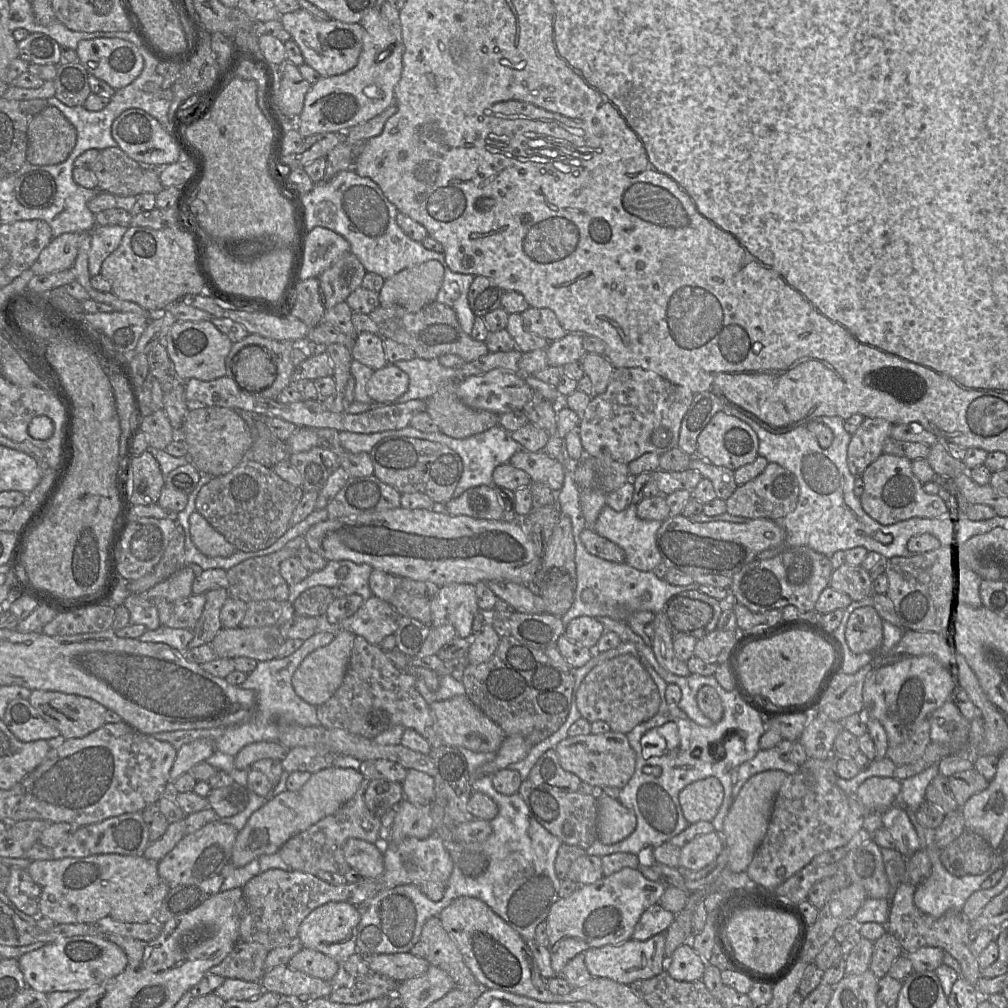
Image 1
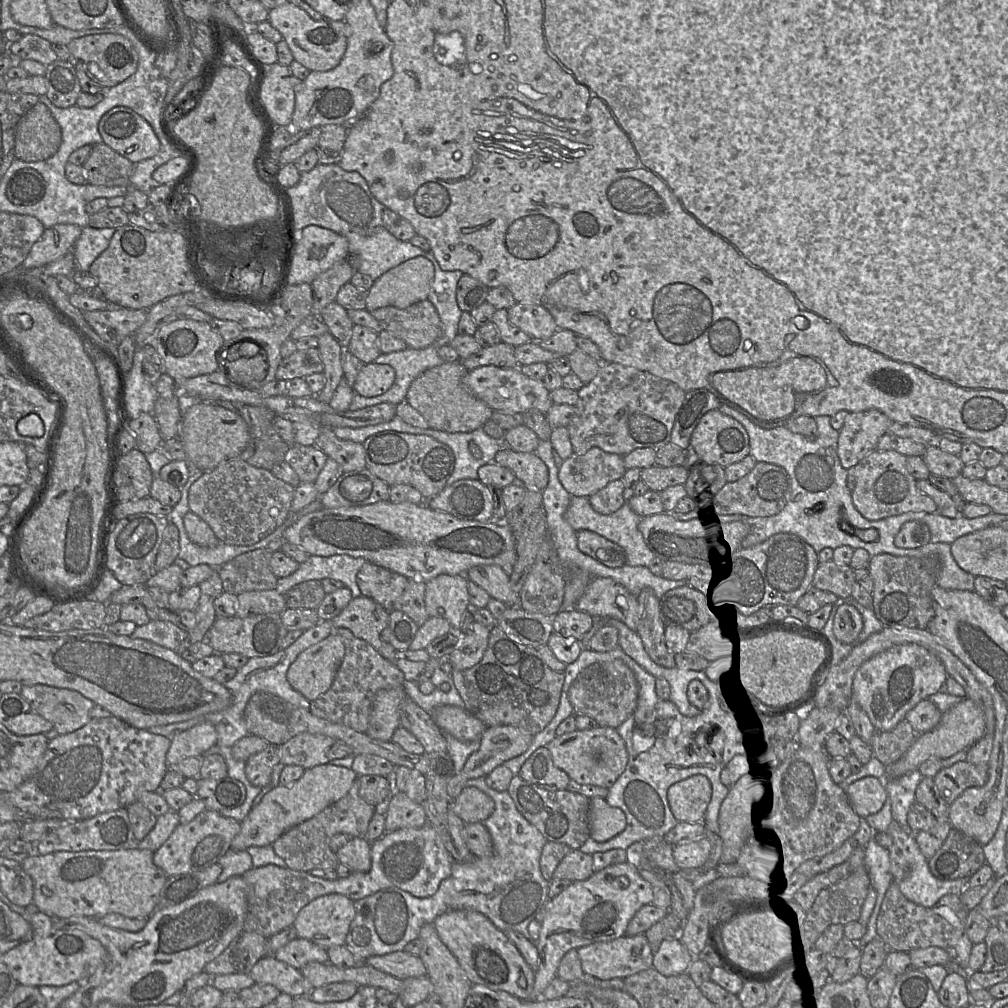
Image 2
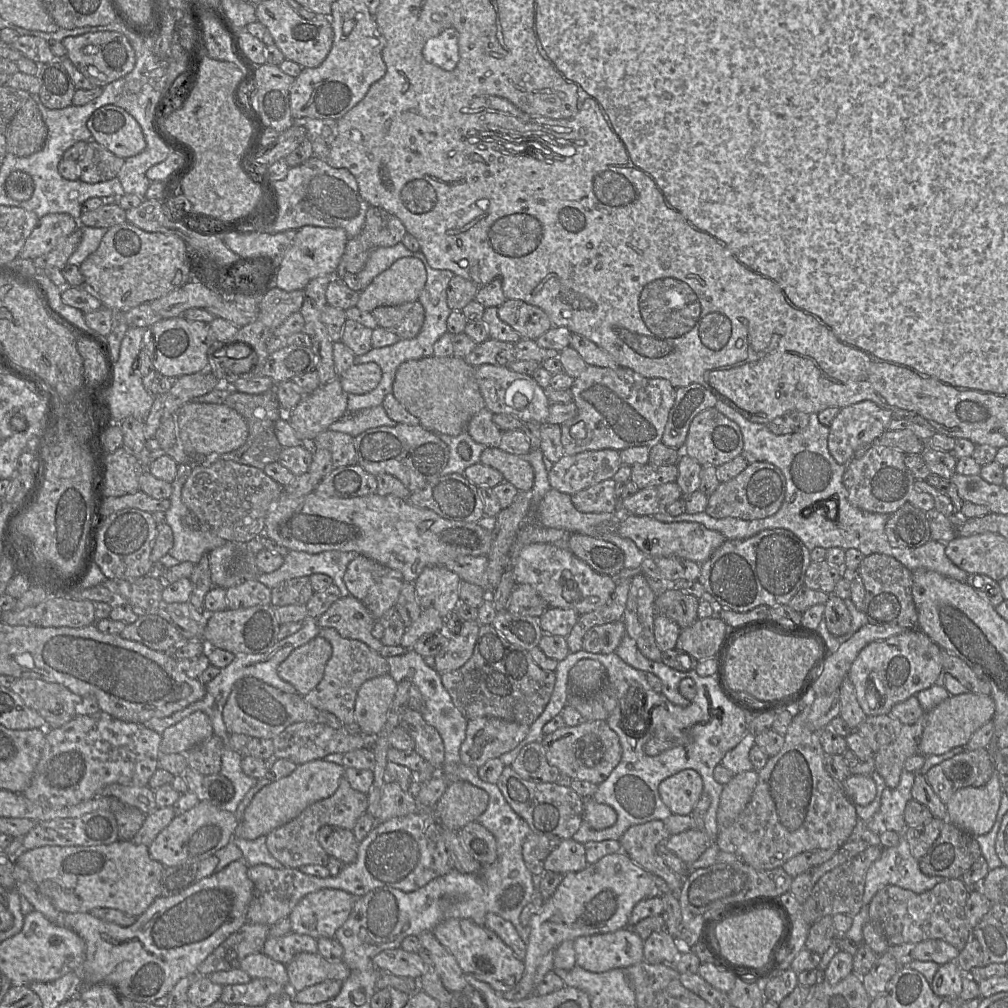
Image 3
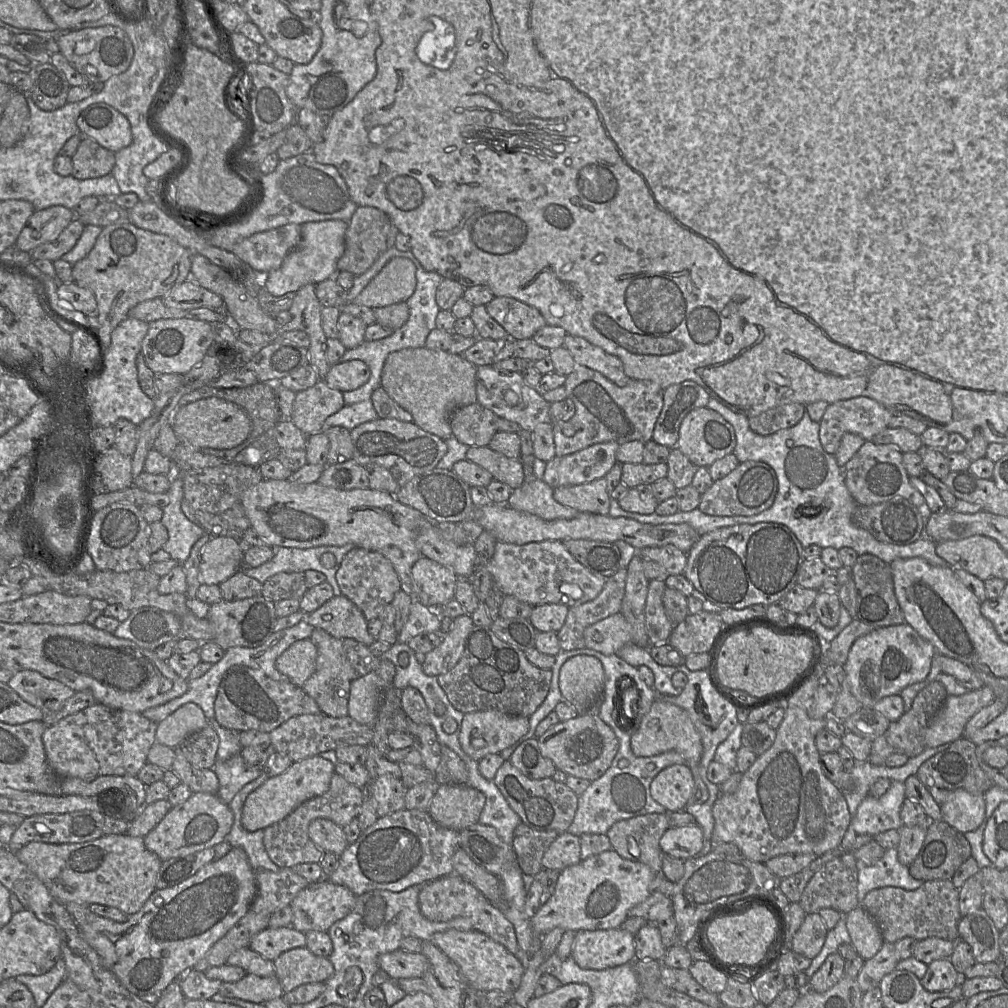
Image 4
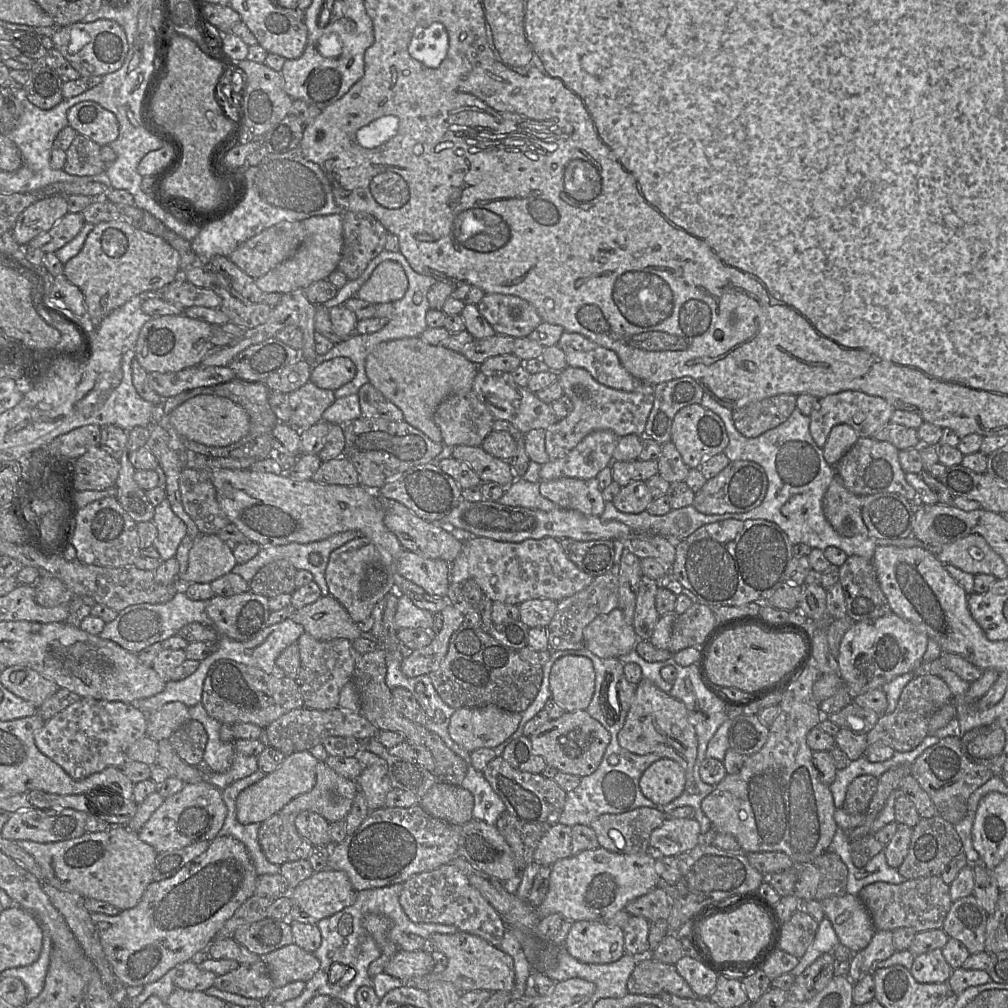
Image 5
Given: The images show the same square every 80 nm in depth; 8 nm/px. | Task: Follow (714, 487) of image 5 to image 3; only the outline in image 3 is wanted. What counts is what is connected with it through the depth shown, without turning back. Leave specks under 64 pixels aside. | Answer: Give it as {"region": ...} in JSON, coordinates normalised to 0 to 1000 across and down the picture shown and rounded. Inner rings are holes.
{"region":[[[745,458],[730,473],[713,480],[702,492],[699,508],[711,515],[720,513],[739,516],[757,515],[768,511],[774,505],[778,493],[779,475],[775,466],[763,458]]]}

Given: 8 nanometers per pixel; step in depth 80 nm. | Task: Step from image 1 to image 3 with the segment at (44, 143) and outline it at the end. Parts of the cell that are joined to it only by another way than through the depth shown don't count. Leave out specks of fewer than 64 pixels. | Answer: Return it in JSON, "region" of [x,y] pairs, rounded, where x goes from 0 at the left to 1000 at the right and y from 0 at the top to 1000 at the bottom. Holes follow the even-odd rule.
{"region":[[[29,97],[7,126],[7,150],[18,156],[28,156],[43,147],[46,133],[41,112],[36,102]]]}

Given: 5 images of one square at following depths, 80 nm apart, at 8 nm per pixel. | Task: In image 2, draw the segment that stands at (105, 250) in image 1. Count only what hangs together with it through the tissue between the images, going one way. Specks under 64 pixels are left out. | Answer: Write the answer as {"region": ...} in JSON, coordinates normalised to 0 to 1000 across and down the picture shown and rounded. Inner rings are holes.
{"region":[[[81,226],[80,233],[72,245],[74,267],[87,270],[93,258],[108,244],[114,229],[113,226]]]}

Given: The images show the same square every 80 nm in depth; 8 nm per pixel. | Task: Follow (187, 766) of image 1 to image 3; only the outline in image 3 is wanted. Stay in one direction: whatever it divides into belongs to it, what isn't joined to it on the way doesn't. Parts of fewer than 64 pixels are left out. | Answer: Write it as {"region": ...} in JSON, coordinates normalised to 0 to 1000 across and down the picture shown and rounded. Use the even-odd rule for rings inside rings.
{"region":[[[193,705],[179,716],[167,721],[160,729],[159,747],[185,748],[189,742],[212,728],[205,708]]]}

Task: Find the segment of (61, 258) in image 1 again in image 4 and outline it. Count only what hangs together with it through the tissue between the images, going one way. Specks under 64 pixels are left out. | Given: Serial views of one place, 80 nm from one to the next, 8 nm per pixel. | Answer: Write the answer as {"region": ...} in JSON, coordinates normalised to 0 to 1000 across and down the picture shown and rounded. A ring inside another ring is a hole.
{"region":[[[51,204],[35,208],[21,228],[16,245],[30,250],[37,244],[55,238],[75,215],[72,208],[63,204]]]}

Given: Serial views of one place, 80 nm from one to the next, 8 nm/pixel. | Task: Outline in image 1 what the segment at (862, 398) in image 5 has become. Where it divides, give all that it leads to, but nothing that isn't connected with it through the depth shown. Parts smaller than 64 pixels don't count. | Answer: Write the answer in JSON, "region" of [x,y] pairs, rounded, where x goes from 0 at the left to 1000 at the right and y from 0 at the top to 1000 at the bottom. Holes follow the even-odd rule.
{"region":[[[858,415],[844,432],[840,458],[847,472],[854,473],[858,465],[876,450],[876,440],[883,434],[885,422],[875,415]]]}

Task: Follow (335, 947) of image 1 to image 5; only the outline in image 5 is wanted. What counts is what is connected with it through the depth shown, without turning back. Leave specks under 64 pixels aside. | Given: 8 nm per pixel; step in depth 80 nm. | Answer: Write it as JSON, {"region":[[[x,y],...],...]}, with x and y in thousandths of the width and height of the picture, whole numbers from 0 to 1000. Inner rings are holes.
{"region":[[[321,862],[312,865],[289,883],[289,903],[286,914],[313,918],[317,913],[348,899],[352,891],[353,884],[341,864]]]}

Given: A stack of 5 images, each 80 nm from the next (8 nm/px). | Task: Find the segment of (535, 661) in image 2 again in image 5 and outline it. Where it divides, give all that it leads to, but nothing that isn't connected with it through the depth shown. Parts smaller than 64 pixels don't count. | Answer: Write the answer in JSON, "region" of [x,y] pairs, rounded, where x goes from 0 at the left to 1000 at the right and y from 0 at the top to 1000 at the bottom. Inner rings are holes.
{"region":[[[459,618],[447,631],[444,640],[444,646],[436,663],[425,669],[429,675],[430,681],[438,693],[446,701],[450,703],[460,701],[480,701],[484,699],[490,699],[498,702],[502,705],[519,707],[531,694],[534,687],[537,683],[539,676],[539,665],[538,662],[529,661],[522,657],[516,650],[515,647],[505,641],[502,641],[489,633],[485,628],[480,627],[477,623],[467,623],[463,618]]]}

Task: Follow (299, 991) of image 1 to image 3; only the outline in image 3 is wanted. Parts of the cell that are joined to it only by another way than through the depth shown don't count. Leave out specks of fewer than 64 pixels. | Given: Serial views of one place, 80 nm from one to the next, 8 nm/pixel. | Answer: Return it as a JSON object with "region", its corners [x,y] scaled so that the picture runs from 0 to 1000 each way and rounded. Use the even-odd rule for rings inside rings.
{"region":[[[253,945],[244,948],[239,953],[237,961],[243,963],[249,971],[267,971],[281,978],[283,982],[288,982],[283,958],[261,945]]]}

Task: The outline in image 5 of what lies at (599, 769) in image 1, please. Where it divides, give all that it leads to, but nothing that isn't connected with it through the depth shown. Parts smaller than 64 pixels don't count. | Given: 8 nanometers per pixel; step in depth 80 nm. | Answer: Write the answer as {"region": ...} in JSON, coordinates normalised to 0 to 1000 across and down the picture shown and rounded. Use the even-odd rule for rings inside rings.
{"region":[[[581,705],[561,706],[554,713],[546,714],[535,721],[525,731],[529,744],[540,752],[543,759],[552,762],[554,765],[579,771],[586,769],[595,759],[602,740],[606,735],[604,725]]]}

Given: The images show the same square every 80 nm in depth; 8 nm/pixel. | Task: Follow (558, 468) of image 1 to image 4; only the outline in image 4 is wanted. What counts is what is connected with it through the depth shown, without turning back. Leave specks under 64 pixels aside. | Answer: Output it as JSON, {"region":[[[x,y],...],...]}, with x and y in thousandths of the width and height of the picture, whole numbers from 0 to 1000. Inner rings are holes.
{"region":[[[484,442],[465,443],[461,456],[480,464],[490,476],[501,479],[508,486],[521,478],[519,459],[516,455],[504,454]]]}

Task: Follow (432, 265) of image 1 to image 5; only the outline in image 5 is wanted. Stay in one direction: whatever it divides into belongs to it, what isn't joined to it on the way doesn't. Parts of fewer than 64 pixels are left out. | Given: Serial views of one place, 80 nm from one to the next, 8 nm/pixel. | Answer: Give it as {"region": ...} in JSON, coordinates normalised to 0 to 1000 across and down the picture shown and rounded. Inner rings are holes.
{"region":[[[392,259],[376,262],[357,285],[353,295],[369,302],[391,301],[402,293],[405,276],[400,265]]]}

